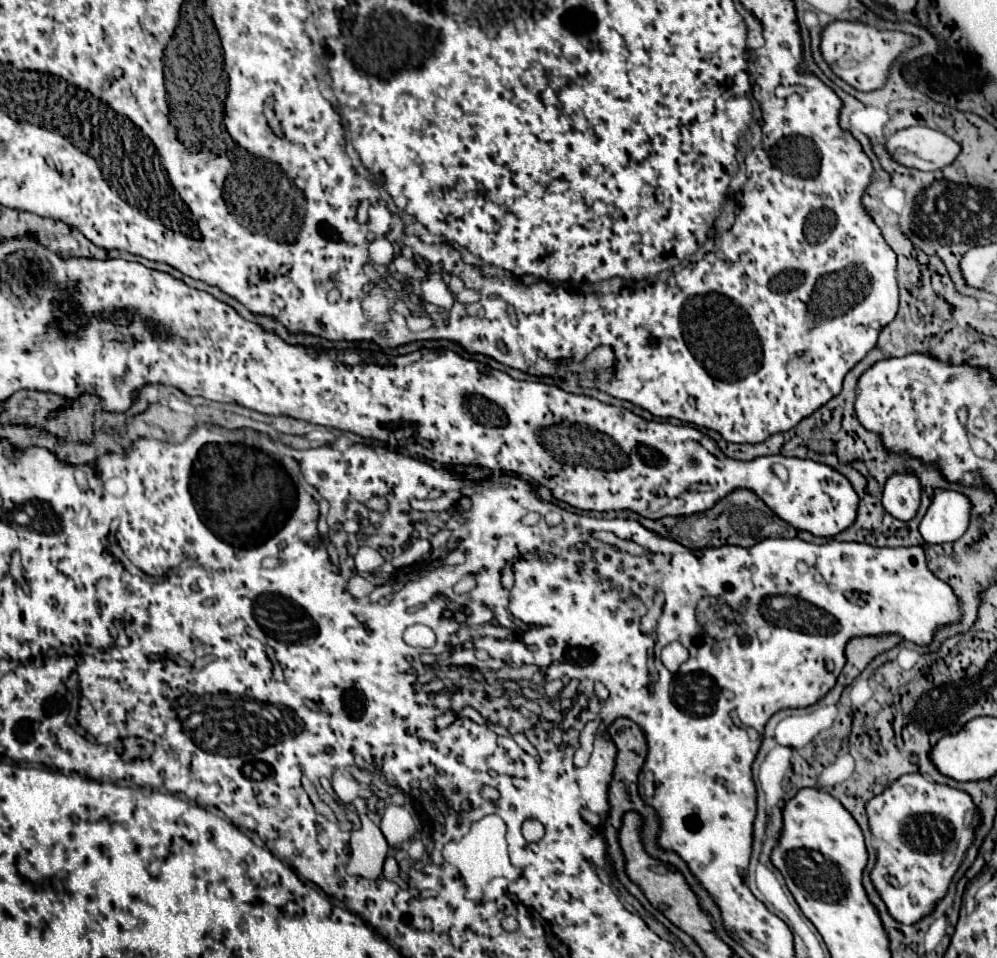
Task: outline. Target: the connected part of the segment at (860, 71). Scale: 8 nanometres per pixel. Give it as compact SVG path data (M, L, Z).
M831 22L821 36L821 52L827 64L849 86L863 92L869 92L887 84L891 66L911 44L919 44L919 38L899 30L877 30L863 22Z

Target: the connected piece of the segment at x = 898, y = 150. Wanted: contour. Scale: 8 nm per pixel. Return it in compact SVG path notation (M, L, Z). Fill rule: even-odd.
M925 126L899 130L889 136L885 144L899 164L913 166L917 170L939 170L953 164L955 156L959 156L959 144L955 140Z

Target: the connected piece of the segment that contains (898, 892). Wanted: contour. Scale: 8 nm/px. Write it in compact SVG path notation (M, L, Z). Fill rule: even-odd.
M905 774L903 778L893 782L883 794L867 802L867 816L871 832L879 840L877 864L871 870L871 880L883 902L887 904L889 914L897 922L915 924L921 918L929 916L935 906L945 898L951 878L955 876L969 846L975 840L975 828L981 824L981 812L977 812L977 806L967 792L951 788L947 784L931 782L921 774Z

